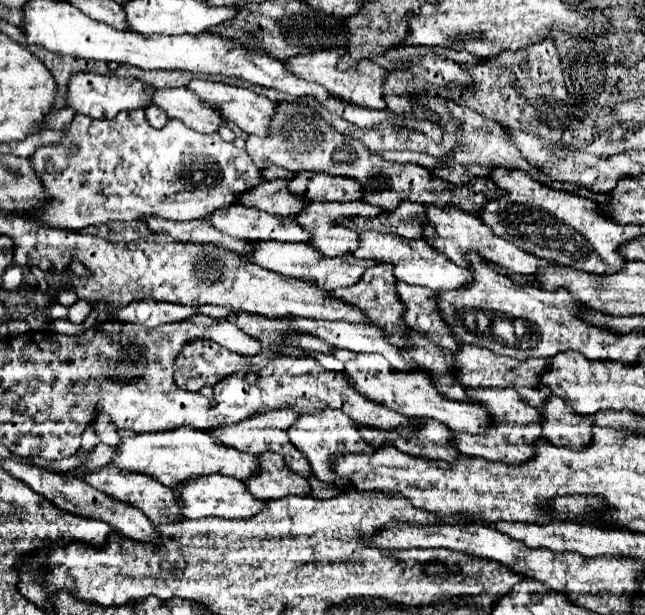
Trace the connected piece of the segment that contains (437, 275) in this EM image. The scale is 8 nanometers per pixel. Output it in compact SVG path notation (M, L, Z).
M366 229L360 233L360 249L354 251L356 257L364 259L376 259L382 263L392 263L394 265L394 275L400 281L412 283L412 285L422 285L432 291L454 291L454 289L466 289L472 285L474 273L468 269L462 269L454 265L448 257L444 257L438 251L432 251L426 243L416 243L416 241L406 241L396 235L388 233L378 233L374 229Z

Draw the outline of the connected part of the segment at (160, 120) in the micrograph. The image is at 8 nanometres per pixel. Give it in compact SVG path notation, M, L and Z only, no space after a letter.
M156 105L148 107L148 111L146 111L146 119L148 119L148 123L150 123L154 129L164 127L164 125L168 123L168 115L166 115L160 107L156 107Z

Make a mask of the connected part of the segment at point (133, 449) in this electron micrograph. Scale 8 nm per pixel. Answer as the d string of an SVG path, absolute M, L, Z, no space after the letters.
M178 427L176 431L166 431L164 435L126 437L126 441L118 449L114 463L118 467L124 467L126 471L140 471L144 475L152 475L156 481L172 489L194 477L206 477L214 473L230 475L242 481L260 473L260 459L256 455L236 451L210 437L206 431L192 431L192 427Z

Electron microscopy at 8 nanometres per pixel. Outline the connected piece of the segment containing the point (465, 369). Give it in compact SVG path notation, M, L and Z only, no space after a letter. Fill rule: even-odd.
M462 345L462 349L456 353L456 361L458 361L458 379L460 383L464 383L466 387L478 389L478 387L510 387L514 391L518 391L524 401L536 409L542 409L544 401L550 397L550 389L540 381L540 371L542 371L542 359L534 359L532 363L526 365L526 361L518 361L512 357L504 357L504 355L496 355L488 349L482 347L472 347L472 345Z

